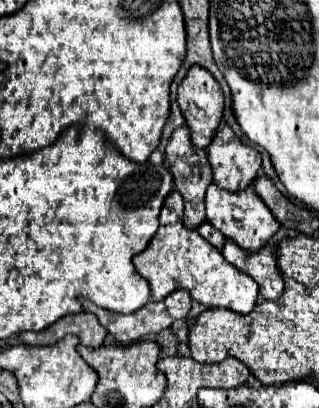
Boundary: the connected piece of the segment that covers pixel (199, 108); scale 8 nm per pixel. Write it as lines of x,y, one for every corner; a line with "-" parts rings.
192,66
178,86
178,104
186,118
186,124
192,132
192,142
198,148
208,148
218,126
222,124
222,110
224,110
224,96
218,86
218,82
212,78
208,70
202,70
202,66

